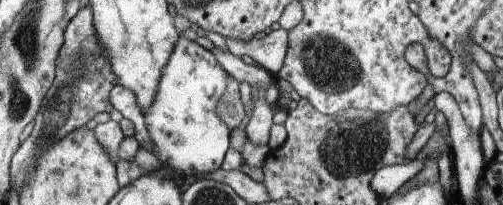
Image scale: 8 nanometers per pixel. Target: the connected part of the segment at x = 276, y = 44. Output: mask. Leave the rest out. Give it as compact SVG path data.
M285 28L271 31L263 38L254 40L236 40L225 38L229 51L234 56L249 55L258 65L267 68L275 77L284 66L290 50L290 33Z

